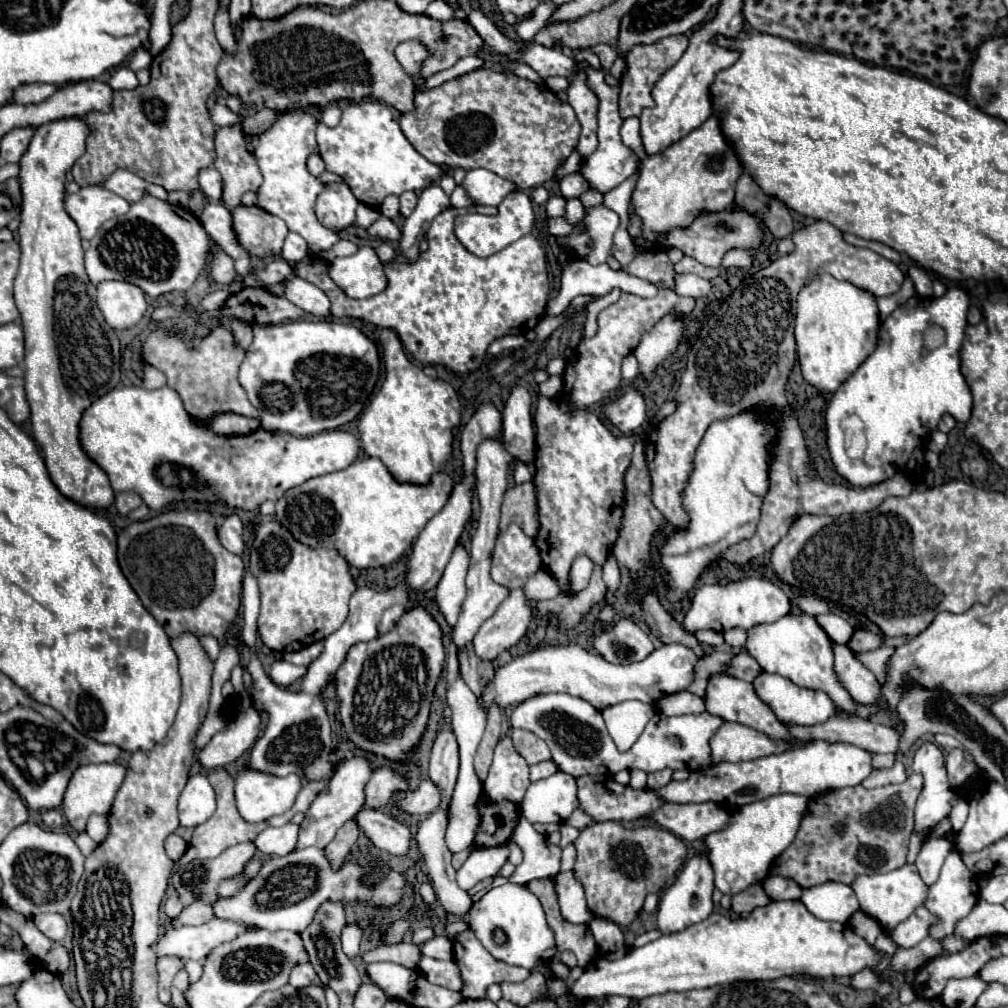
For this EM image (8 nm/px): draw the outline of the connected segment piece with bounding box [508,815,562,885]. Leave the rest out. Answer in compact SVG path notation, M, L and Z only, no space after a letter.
M522 815L516 821L510 841L514 841L522 849L524 861L516 867L508 881L526 885L532 879L554 879L558 875L562 849L558 845L552 845L546 835L538 833Z

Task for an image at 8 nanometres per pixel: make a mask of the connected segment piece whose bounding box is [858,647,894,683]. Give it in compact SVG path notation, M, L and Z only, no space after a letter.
M882 647L882 649L876 649L876 651L860 653L858 659L876 675L878 683L884 683L886 681L886 663L888 663L892 653L894 653L894 647Z

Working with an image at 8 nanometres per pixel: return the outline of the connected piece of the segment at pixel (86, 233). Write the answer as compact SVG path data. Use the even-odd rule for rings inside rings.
M102 185L82 187L78 193L68 195L64 201L66 213L74 219L80 229L82 239L92 239L98 227L130 209L130 203L116 193L104 189Z

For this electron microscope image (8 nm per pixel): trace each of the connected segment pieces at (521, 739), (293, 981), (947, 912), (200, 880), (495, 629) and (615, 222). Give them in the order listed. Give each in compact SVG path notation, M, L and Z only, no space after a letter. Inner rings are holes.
M512 729L510 737L514 741L516 751L528 761L528 765L536 765L536 763L548 761L552 757L548 745L540 737L536 737L524 729Z
M302 963L302 965L294 967L294 971L290 975L290 985L294 985L296 989L312 985L314 981L316 981L316 973L314 973L314 969L312 969L310 963Z
M950 853L942 865L942 871L940 871L940 877L934 885L930 885L930 893L928 893L928 899L924 903L926 909L930 909L936 917L938 917L938 923L930 929L930 937L936 937L936 939L944 939L948 935L952 935L954 931L954 925L966 917L972 907L976 905L978 901L978 895L980 895L980 887L976 883L976 877L970 873L970 869L964 865L960 853Z
M238 843L230 849L224 849L218 857L206 861L192 861L172 875L172 885L178 891L184 905L190 905L196 899L214 901L216 887L222 879L236 877L242 873L248 859L256 853L254 843Z
M512 589L502 605L498 605L494 615L480 627L474 639L476 655L480 659L494 659L504 649L516 645L524 637L532 617L534 605L526 599L524 589Z
M600 205L600 207L594 207L594 209L586 211L584 225L586 225L586 229L588 229L590 237L592 237L592 253L588 257L590 265L606 263L606 259L608 259L608 255L612 251L614 231L620 225L618 215L612 209Z

